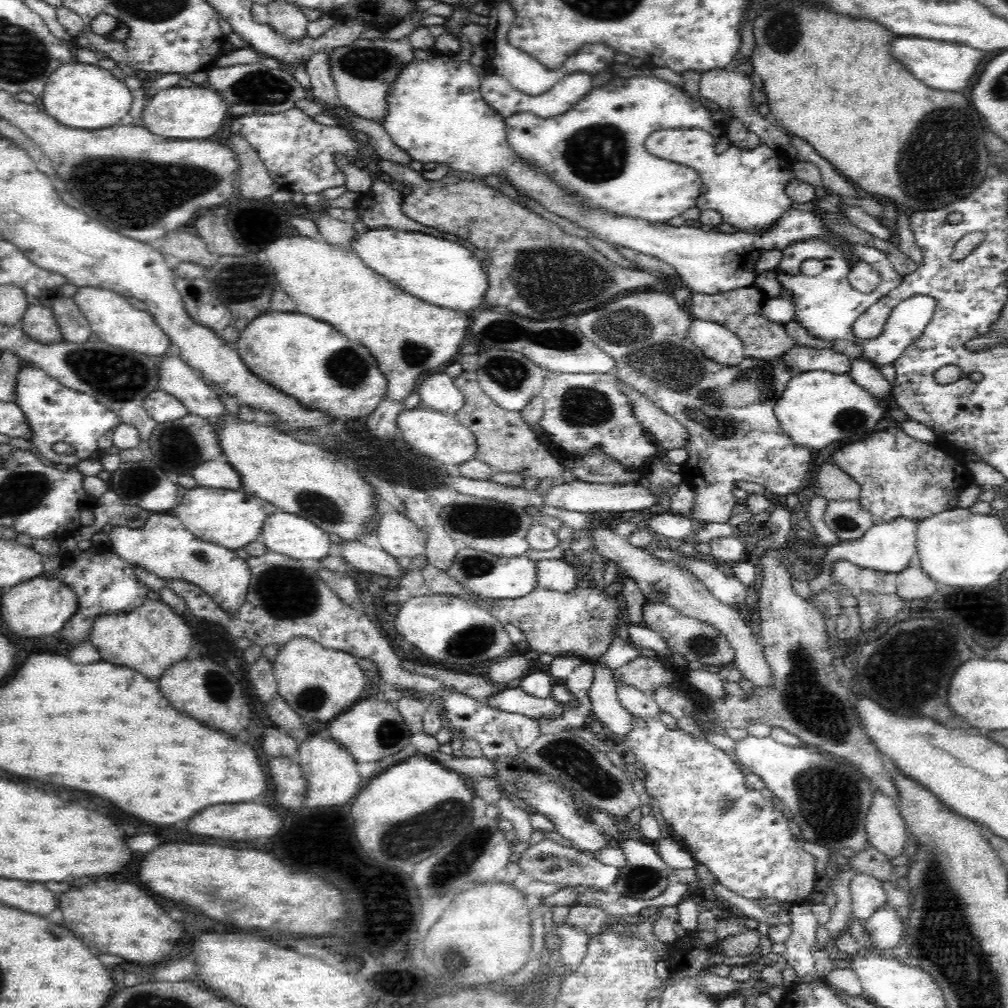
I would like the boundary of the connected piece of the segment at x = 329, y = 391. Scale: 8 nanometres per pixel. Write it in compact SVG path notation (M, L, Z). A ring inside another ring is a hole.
M268 312L252 319L235 344L256 376L296 397L301 405L331 413L340 420L368 416L384 396L386 377L371 352L352 342L331 324L298 312Z

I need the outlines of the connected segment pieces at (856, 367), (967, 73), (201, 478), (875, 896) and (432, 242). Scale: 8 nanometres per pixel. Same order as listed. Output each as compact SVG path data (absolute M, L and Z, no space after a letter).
M862 358L855 359L851 364L850 378L863 389L866 389L873 397L878 396L888 406L888 398L892 396L890 382L880 372L880 368Z
M900 36L891 47L891 52L907 67L918 80L937 91L960 92L974 82L976 68L980 66L985 52L975 48L944 43L938 40L916 39L912 36Z
M210 460L200 464L194 472L192 472L197 486L226 489L226 490L242 490L242 482L238 472L227 462Z
M855 874L849 883L852 915L865 922L877 908L886 902L882 881L866 874Z
M374 228L358 234L348 248L376 275L420 300L466 312L483 305L488 276L475 254L460 244L406 229Z

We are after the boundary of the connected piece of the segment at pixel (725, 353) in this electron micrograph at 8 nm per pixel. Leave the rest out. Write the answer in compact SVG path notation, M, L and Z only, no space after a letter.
M693 319L688 330L691 342L708 357L723 365L740 365L745 357L744 344L723 325Z

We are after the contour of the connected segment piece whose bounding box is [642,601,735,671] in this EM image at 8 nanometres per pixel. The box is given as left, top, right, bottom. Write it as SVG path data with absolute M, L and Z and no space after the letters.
M649 601L642 606L642 619L648 628L661 634L667 646L682 655L687 662L698 660L703 665L714 666L718 671L727 666L730 667L734 663L735 650L731 647L728 639L719 630L701 620L686 617L663 602Z

